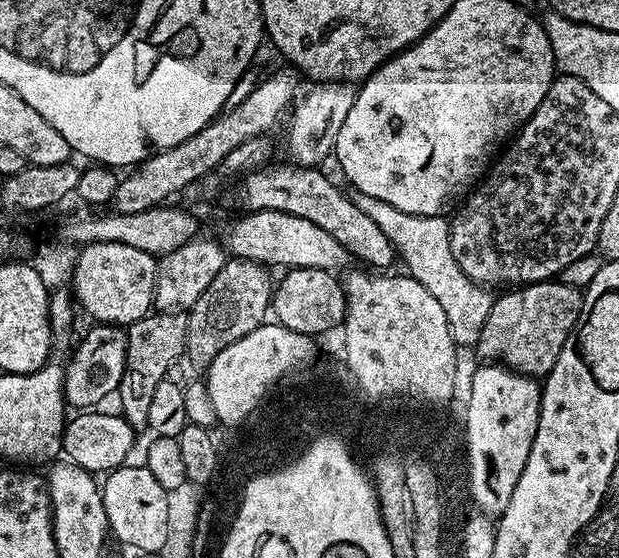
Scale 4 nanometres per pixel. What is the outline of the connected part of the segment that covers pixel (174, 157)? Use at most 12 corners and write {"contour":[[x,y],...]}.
{"contour":[[268,73],[232,111],[119,178],[114,213],[145,212],[274,131],[298,73]]}

